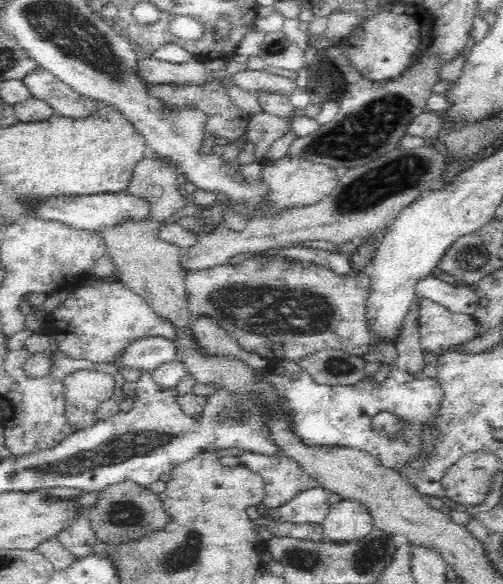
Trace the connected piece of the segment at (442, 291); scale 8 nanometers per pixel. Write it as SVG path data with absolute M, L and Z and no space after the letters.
M427 274L419 281L415 282L414 286L416 296L421 296L421 299L431 300L438 304L444 305L451 311L467 310L467 314L475 313L473 306L478 308L478 292L471 290L468 286L453 285L434 275Z

